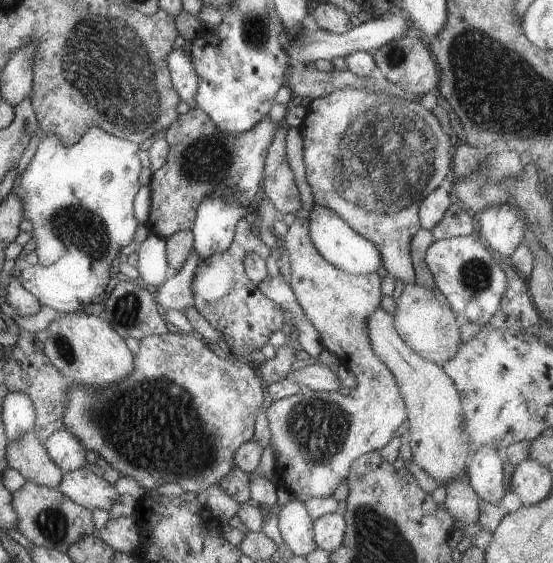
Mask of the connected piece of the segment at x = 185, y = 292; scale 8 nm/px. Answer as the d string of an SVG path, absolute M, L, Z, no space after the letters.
M192 251L179 268L178 273L166 279L158 289L157 301L164 309L174 308L183 312L194 304L192 283L193 276L199 263L199 256Z

